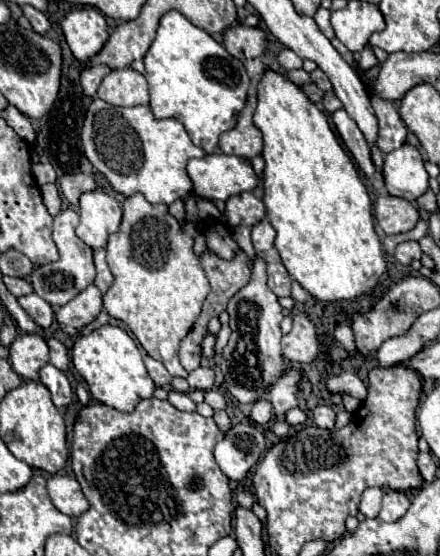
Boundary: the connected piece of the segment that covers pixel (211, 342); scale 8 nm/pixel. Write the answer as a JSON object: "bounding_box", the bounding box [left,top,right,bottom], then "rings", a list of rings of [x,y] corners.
{"bounding_box":[200,331,218,361],"rings":[[[206,331],[204,339],[202,339],[202,343],[200,343],[200,347],[202,347],[202,357],[206,357],[206,359],[210,359],[210,361],[214,359],[216,341],[218,341],[218,337],[216,337],[212,331]]]}

